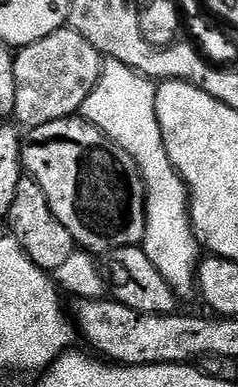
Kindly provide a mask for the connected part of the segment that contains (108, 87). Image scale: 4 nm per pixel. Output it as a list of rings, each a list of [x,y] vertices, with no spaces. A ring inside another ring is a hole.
[[[106,60],[101,66],[101,77],[95,83],[91,95],[87,95],[79,113],[84,120],[103,131],[103,135],[123,147],[131,159],[135,159],[145,184],[145,254],[151,263],[155,263],[159,275],[163,275],[163,279],[167,279],[169,286],[177,292],[178,298],[185,299],[194,296],[203,246],[193,234],[193,224],[189,218],[189,189],[175,171],[163,143],[163,131],[155,111],[156,98],[157,85],[148,77],[123,63]]]

